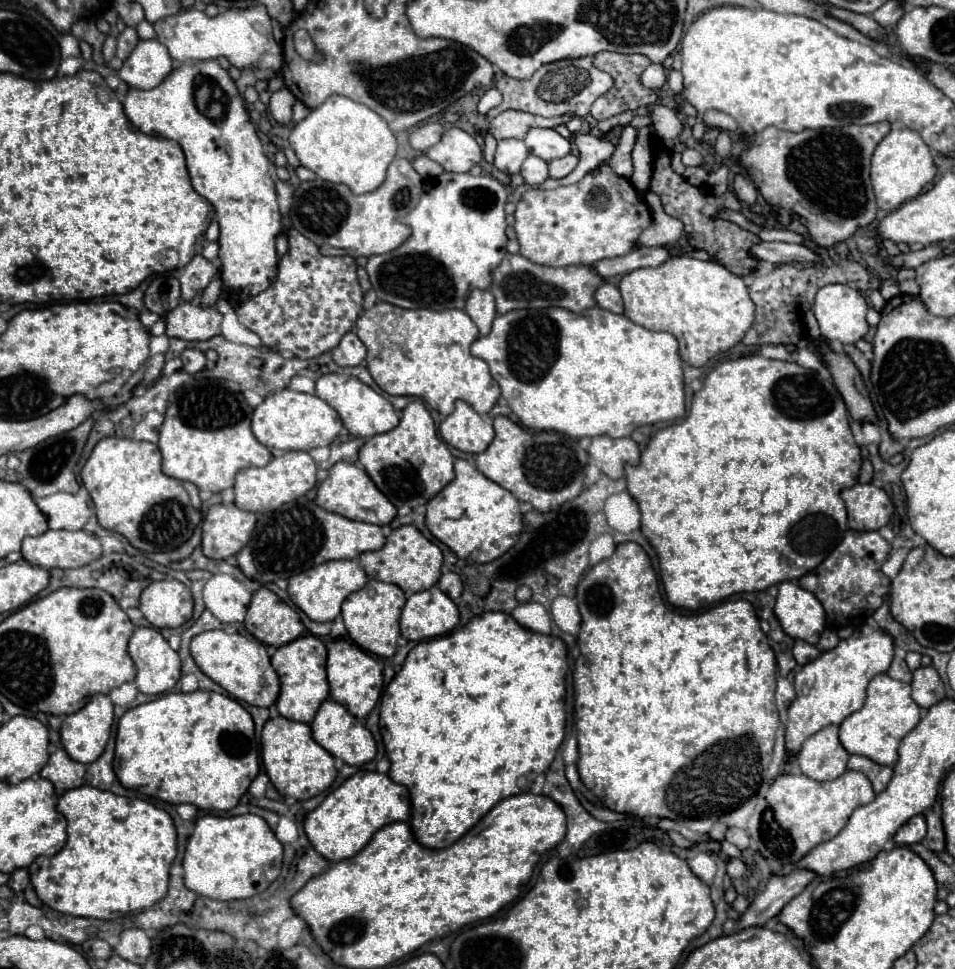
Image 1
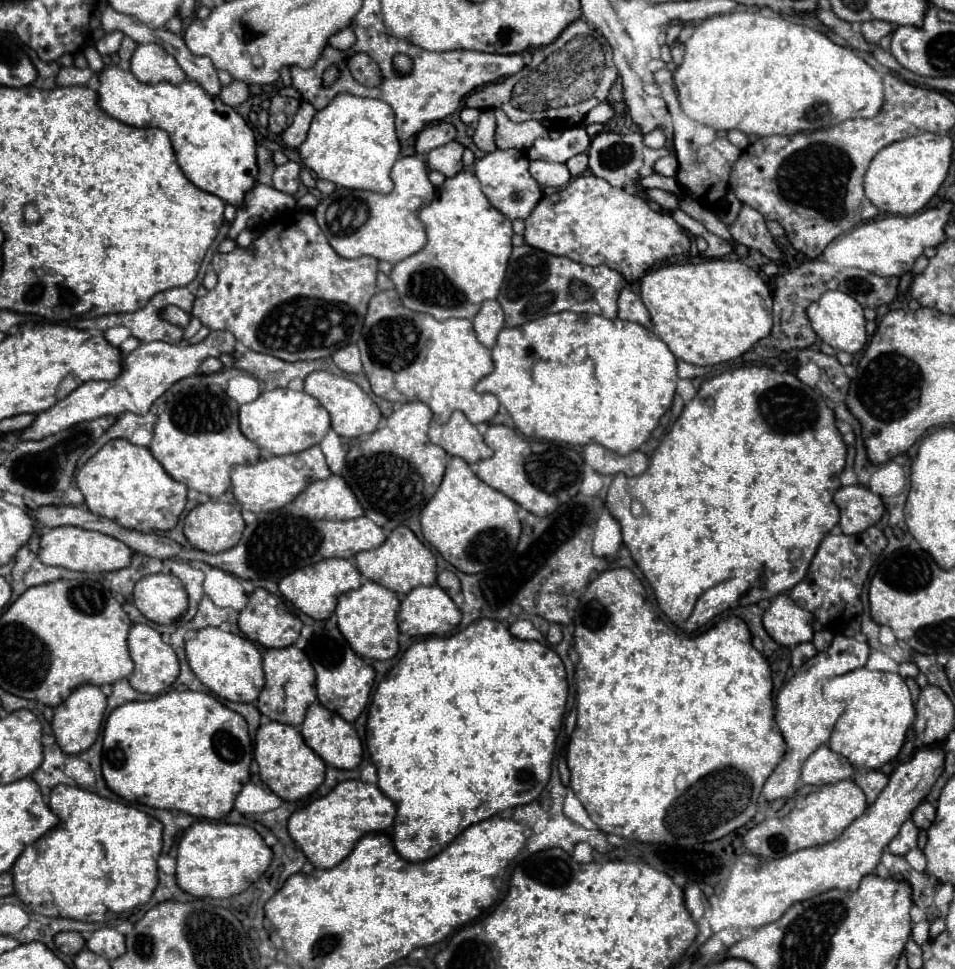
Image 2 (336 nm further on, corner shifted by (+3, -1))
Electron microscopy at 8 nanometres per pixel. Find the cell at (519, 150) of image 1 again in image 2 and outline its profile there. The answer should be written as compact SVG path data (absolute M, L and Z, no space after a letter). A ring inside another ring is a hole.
M497 149L474 165L474 174L481 183L483 195L501 211L505 217L513 219L527 219L531 211L543 197L543 187L529 175L529 159L523 151L517 149Z

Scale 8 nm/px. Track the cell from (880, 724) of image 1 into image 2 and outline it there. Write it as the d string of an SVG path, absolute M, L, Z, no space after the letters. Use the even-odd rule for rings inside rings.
M861 667L845 675L827 679L821 685L821 695L825 705L845 705L845 711L837 719L837 725L829 739L829 747L835 753L865 769L883 767L899 755L907 737L907 729L915 721L911 695L905 679L899 673L869 671Z

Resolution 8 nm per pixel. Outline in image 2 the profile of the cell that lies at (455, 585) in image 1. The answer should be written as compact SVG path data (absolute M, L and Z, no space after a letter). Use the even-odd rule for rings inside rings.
M445 569L445 571L439 571L439 575L437 575L437 585L439 585L441 589L445 589L451 597L461 591L461 583L459 583L457 575L455 575L453 571L447 571L447 569Z

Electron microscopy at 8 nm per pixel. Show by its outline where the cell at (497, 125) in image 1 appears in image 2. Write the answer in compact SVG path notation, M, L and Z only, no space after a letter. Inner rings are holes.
M495 109L495 119L497 119L497 133L495 141L499 149L519 149L527 151L535 139L539 137L549 137L549 131L537 123L537 121L523 121L523 123L513 123L501 109Z

